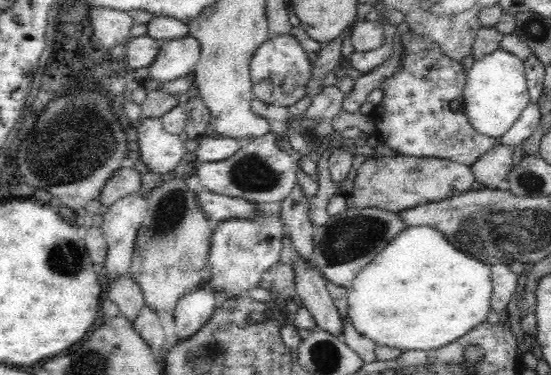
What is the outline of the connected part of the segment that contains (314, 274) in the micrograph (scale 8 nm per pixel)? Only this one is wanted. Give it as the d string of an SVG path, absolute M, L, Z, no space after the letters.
M293 261L297 296L303 300L304 306L311 312L316 326L331 333L333 337L343 339L345 323L327 292L327 281L307 261Z

